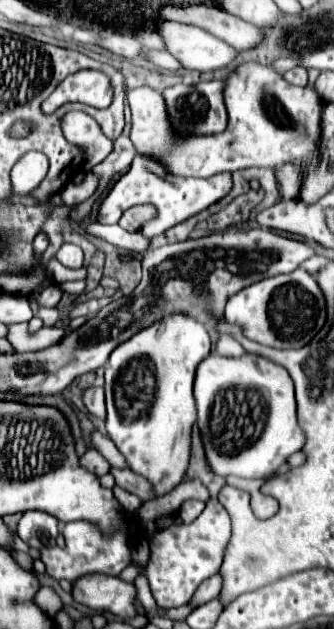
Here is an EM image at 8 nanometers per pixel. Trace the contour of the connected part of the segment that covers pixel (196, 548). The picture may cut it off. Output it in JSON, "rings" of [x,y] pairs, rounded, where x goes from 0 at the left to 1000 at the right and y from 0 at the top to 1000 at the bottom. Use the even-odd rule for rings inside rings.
{"rings":[[[632,790],[620,797],[620,806],[608,809],[608,816],[578,831],[518,835],[506,841],[470,844],[446,857],[452,879],[446,879],[440,901],[386,898],[380,905],[368,905],[368,911],[356,917],[368,924],[404,924],[404,917],[428,911],[446,924],[452,943],[476,965],[554,962],[578,949],[596,927],[608,921],[620,921],[632,911],[656,908],[686,857],[692,857],[692,825],[686,825],[674,806],[650,793]]]}

